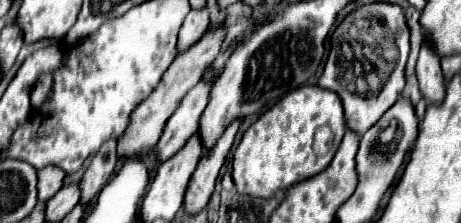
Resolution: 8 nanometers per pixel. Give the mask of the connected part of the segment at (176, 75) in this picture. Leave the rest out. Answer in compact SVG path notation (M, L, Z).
M217 25L217 27L211 27L205 31L205 35L193 43L193 47L189 47L187 51L181 51L175 61L171 63L171 67L165 71L161 83L157 85L157 89L133 111L131 115L131 125L127 127L129 131L125 131L125 135L117 141L117 153L119 157L133 157L135 153L141 153L141 151L149 151L157 145L157 139L161 137L163 129L165 129L165 123L167 119L175 113L175 109L179 107L181 99L187 95L187 91L191 87L195 87L195 83L201 81L201 77L205 75L205 71L211 67L211 63L217 59L217 55L221 53L221 45L223 45L223 39L225 39L227 31L225 31L225 25Z

